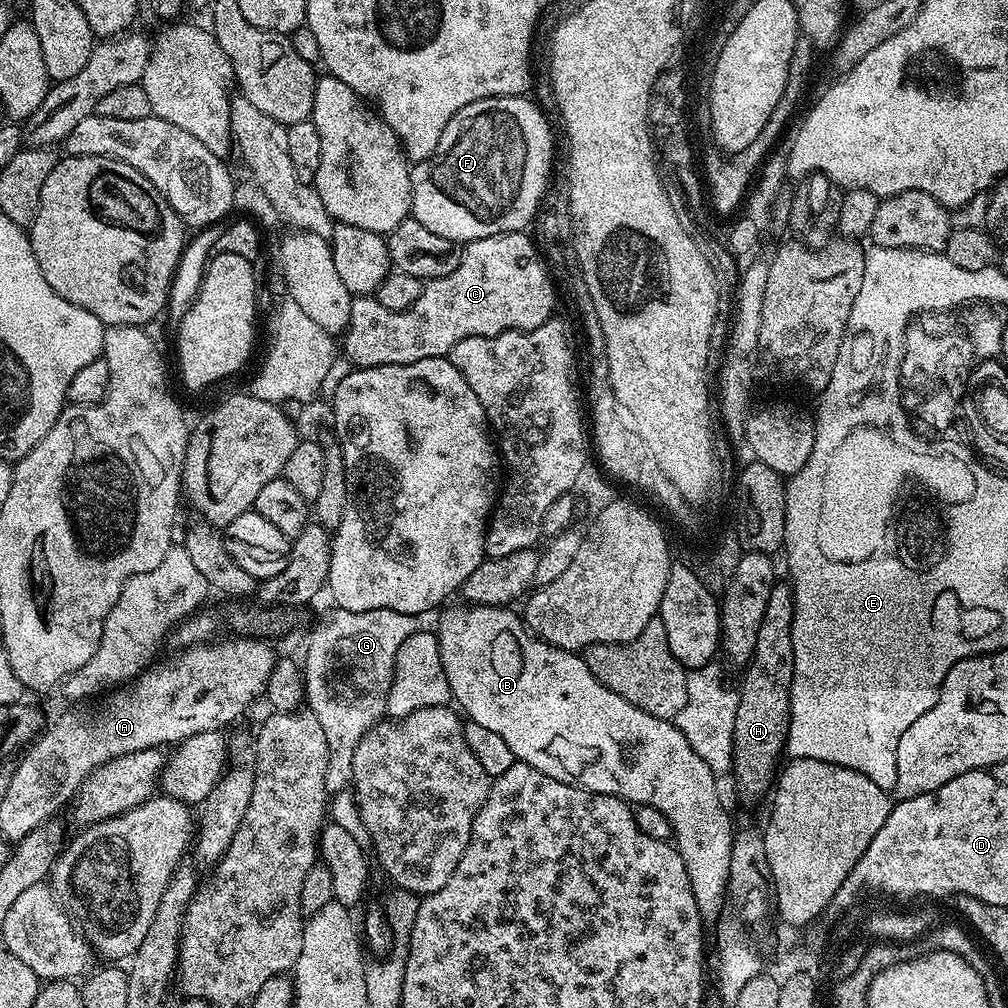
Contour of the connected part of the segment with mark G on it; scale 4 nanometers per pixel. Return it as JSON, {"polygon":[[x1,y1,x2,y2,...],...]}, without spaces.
{"polygon":[[338,607,330,610,310,636,302,671,305,701,326,735,326,788,335,794,352,783,357,742,387,711,397,652,402,642,418,630,418,622,415,617,396,610,354,612]]}

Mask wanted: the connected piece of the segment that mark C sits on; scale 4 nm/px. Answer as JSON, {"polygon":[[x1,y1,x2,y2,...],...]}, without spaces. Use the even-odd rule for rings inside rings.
{"polygon":[[504,232,500,236,487,236,470,240,463,245,462,262,454,274,427,281,414,306,401,312,386,310,372,296,357,296,352,301,350,322,342,333,344,356,356,368,373,368,383,364,413,364,422,358,447,357,448,352,462,338,497,336,503,332,529,332,553,319,556,308,556,288,552,276,544,265,541,249,531,235]]}

